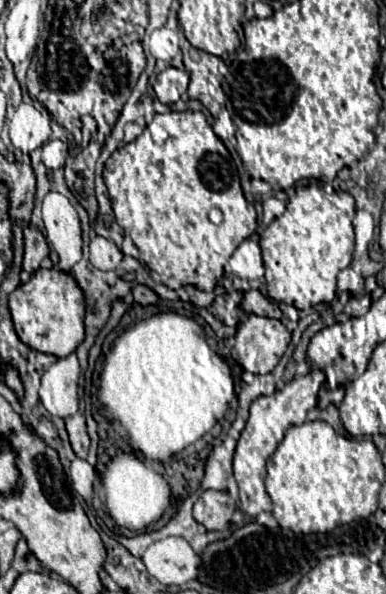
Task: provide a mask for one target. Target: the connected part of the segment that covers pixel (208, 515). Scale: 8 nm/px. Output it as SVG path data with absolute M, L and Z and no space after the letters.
M208 489L194 503L194 519L208 531L226 531L234 511L236 503L224 491Z

